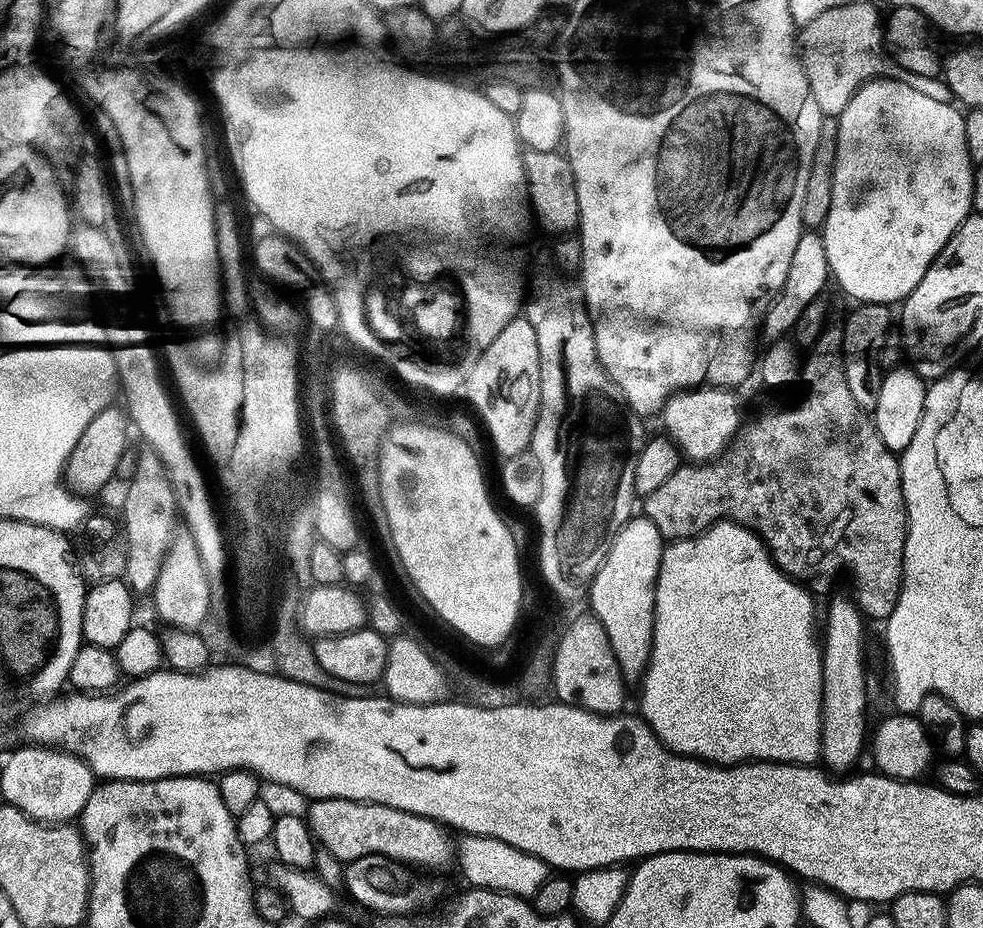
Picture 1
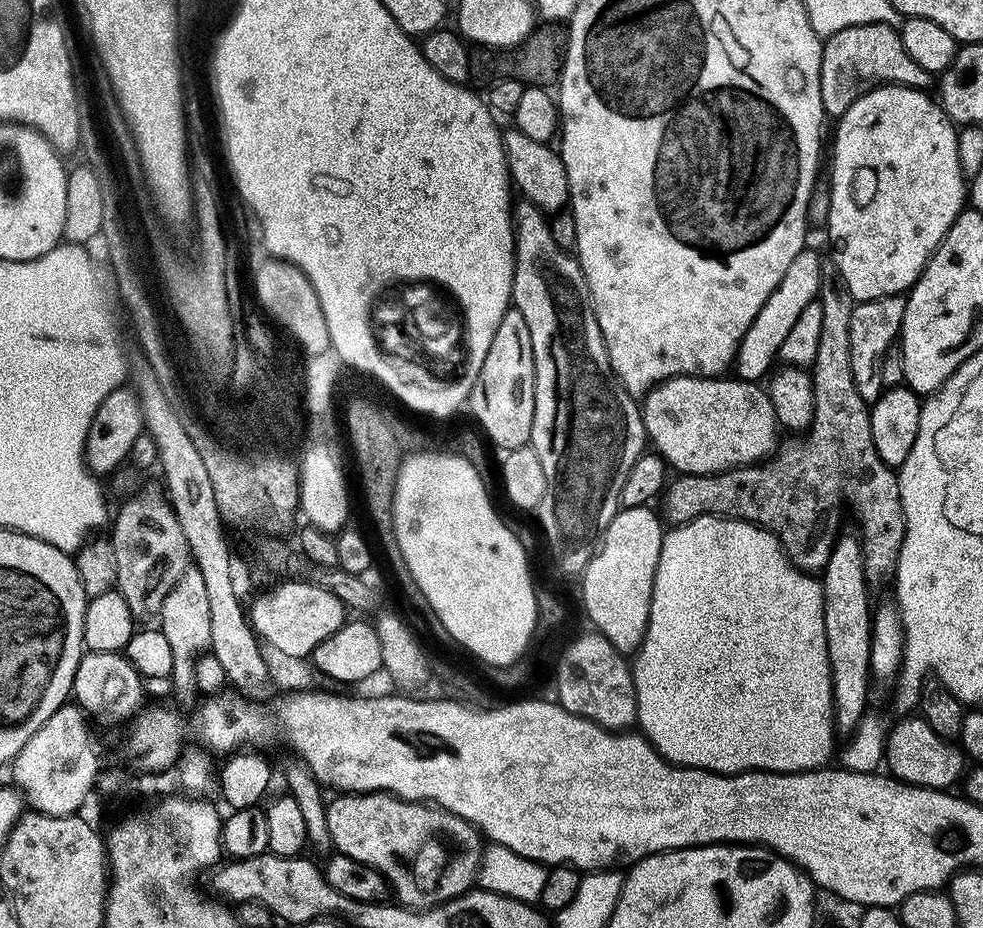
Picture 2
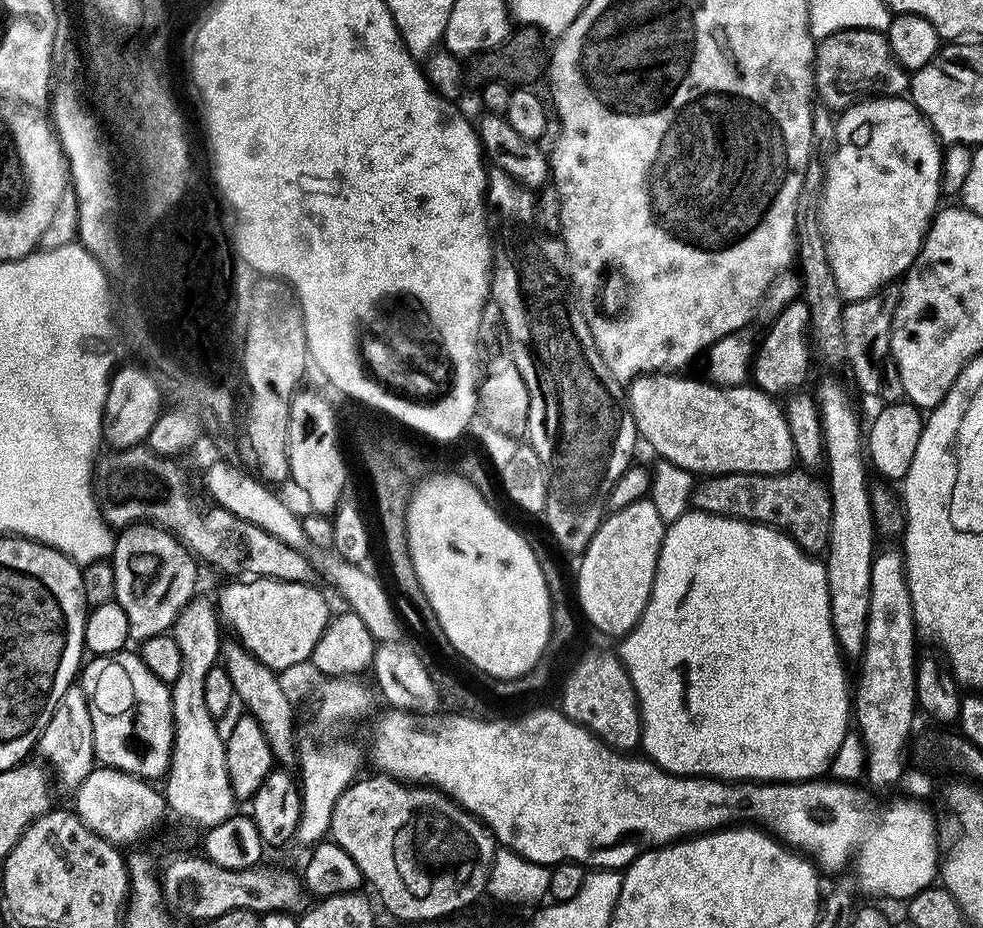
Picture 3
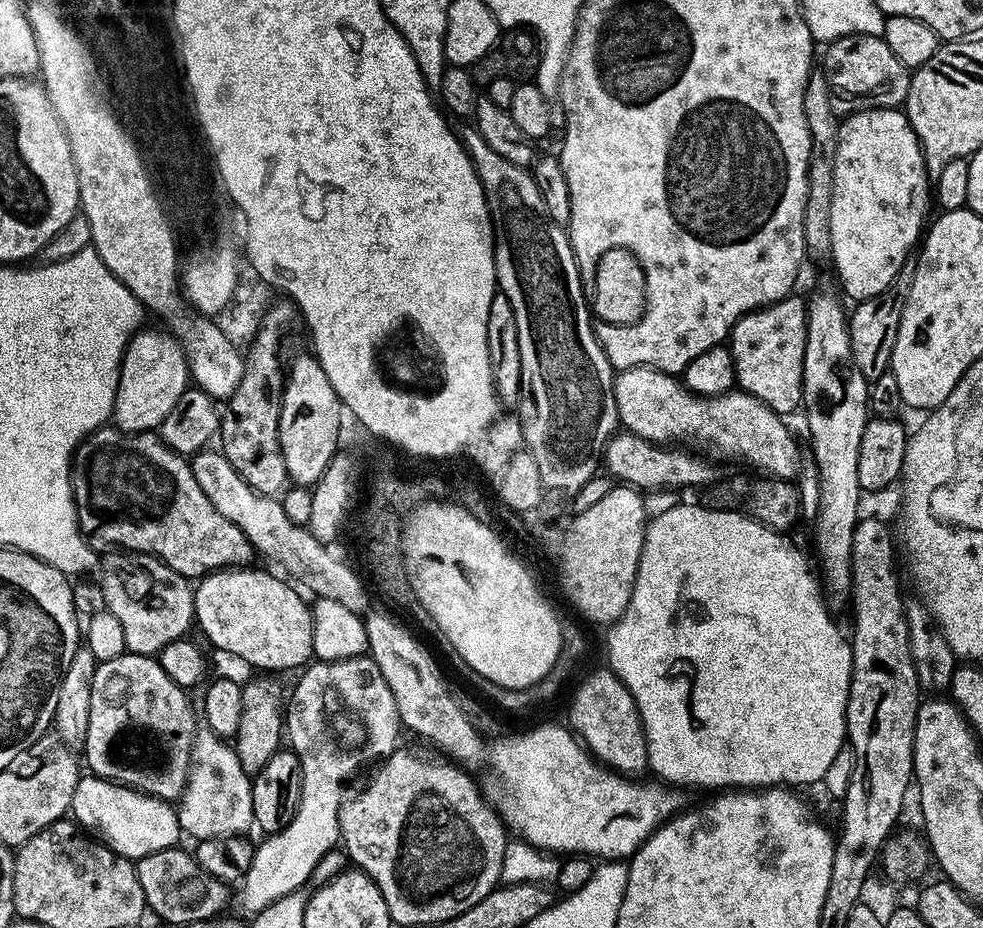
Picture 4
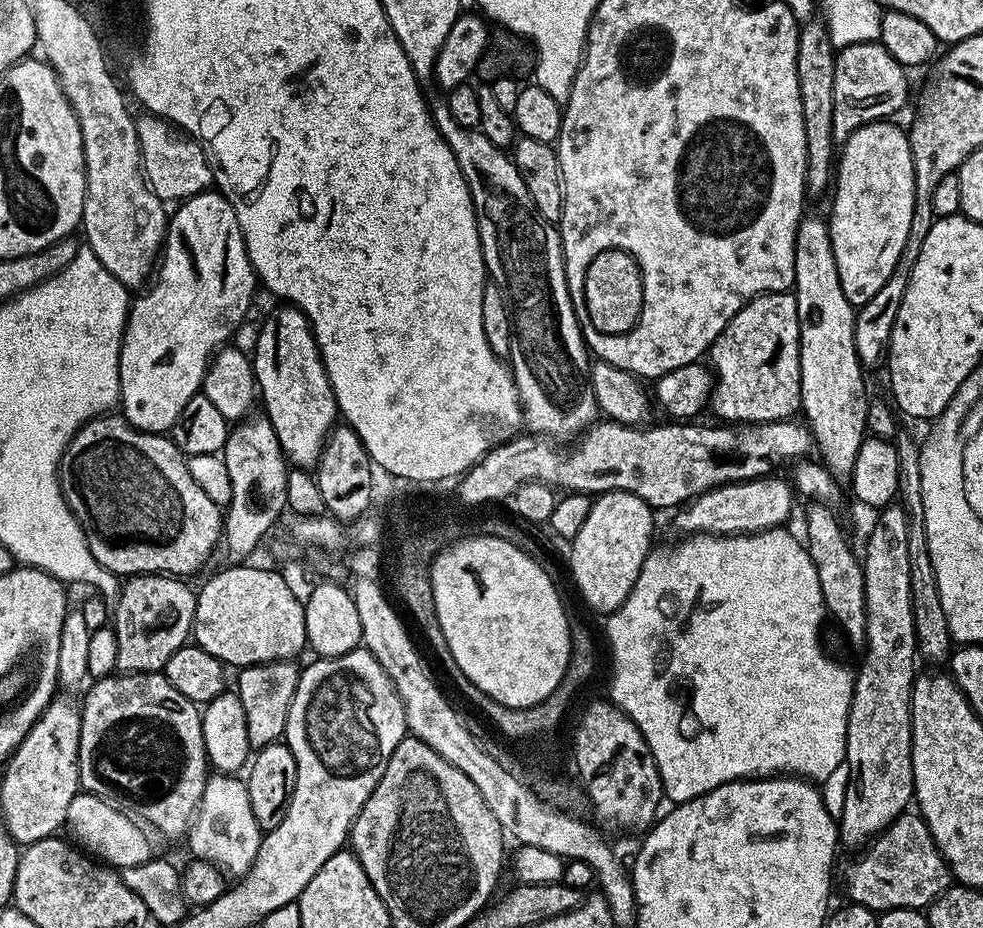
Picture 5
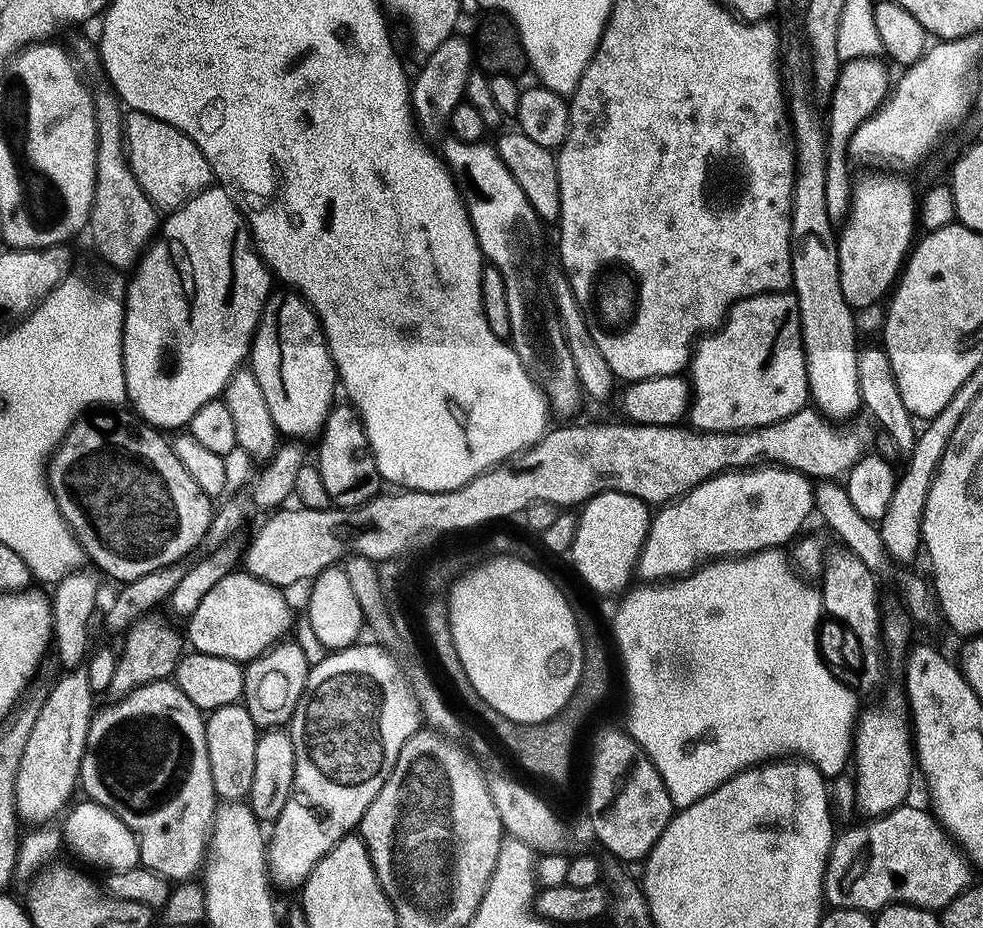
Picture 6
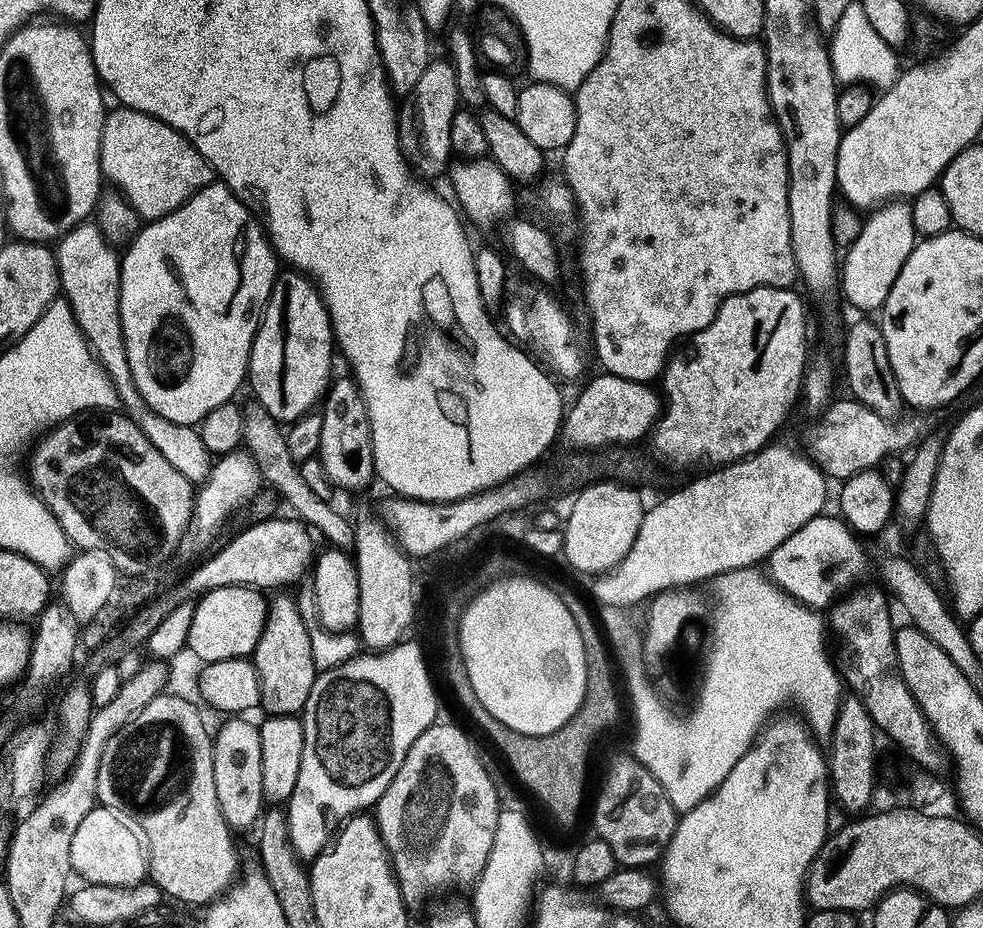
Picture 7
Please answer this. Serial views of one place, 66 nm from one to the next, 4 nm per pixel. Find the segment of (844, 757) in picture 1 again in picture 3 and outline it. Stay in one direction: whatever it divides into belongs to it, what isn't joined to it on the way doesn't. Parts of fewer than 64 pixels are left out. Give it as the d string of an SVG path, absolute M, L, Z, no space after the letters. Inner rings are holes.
M824 379L814 390L814 397L820 413L824 462L828 470L826 487L831 498L831 526L828 527L828 546L824 554L827 589L830 590L830 622L841 653L848 658L859 658L864 652L866 640L866 622L870 614L870 570L876 550L876 523L872 515L871 493L866 486L868 472L862 426L860 428L854 406L838 381Z

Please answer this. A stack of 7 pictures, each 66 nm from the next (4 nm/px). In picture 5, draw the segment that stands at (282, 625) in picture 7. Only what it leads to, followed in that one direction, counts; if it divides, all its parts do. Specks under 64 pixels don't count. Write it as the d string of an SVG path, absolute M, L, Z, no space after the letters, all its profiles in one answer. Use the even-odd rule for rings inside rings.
M271 660L268 664L250 664L239 669L234 691L240 696L246 712L246 733L253 749L265 748L281 739L286 730L286 718L290 714L290 702L294 702L301 669L287 660Z

